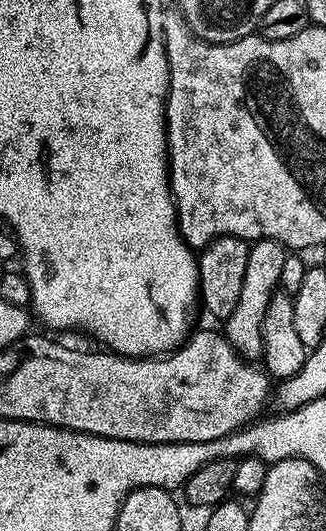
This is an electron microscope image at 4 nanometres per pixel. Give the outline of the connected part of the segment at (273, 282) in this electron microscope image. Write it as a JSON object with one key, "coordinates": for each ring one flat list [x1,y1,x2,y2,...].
{"coordinates":[[256,241,251,245,249,259,245,263,245,283,241,285,241,296,237,299,237,307,233,315,225,319,225,336,228,343,238,351,240,357,259,359,263,355,261,339,261,319,265,319,265,311,269,308,269,299,280,288,279,280,288,250,280,241]]}

